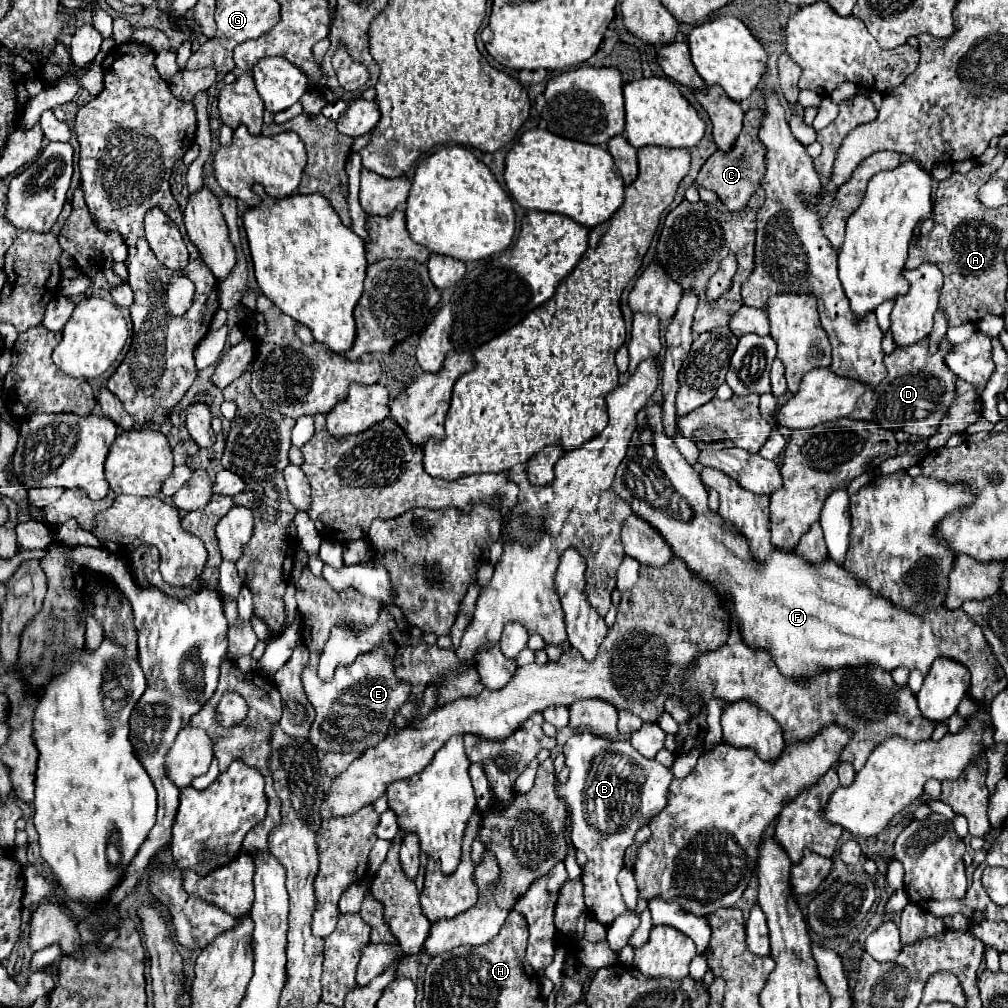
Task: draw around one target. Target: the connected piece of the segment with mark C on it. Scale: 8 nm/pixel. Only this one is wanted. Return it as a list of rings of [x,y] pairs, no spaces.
[[[751,109],[749,113],[745,113],[745,119],[743,119],[743,131],[739,133],[733,149],[729,153],[721,153],[721,151],[715,151],[707,161],[705,165],[701,167],[699,175],[697,175],[697,181],[713,191],[725,205],[729,211],[741,211],[745,207],[745,203],[749,201],[749,197],[753,195],[753,191],[757,191],[757,187],[761,185],[761,179],[765,175],[765,147],[761,145],[757,133],[759,133],[759,127],[761,127],[761,115],[763,111],[759,109]]]

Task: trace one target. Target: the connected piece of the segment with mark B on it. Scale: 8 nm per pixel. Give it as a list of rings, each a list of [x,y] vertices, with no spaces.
[[[587,731],[575,733],[573,737],[569,737],[569,741],[563,745],[563,753],[565,753],[565,765],[569,767],[569,779],[565,783],[557,783],[555,793],[559,799],[563,799],[569,805],[571,841],[573,841],[575,849],[579,849],[587,855],[587,863],[581,871],[585,905],[599,923],[609,927],[623,911],[627,911],[625,901],[619,891],[619,885],[617,885],[617,875],[625,865],[623,863],[625,849],[633,843],[635,833],[643,825],[647,825],[657,813],[663,811],[673,775],[661,763],[657,763],[653,759],[645,759],[639,751],[633,749],[633,745],[629,741],[609,741],[609,739],[597,737]]]

